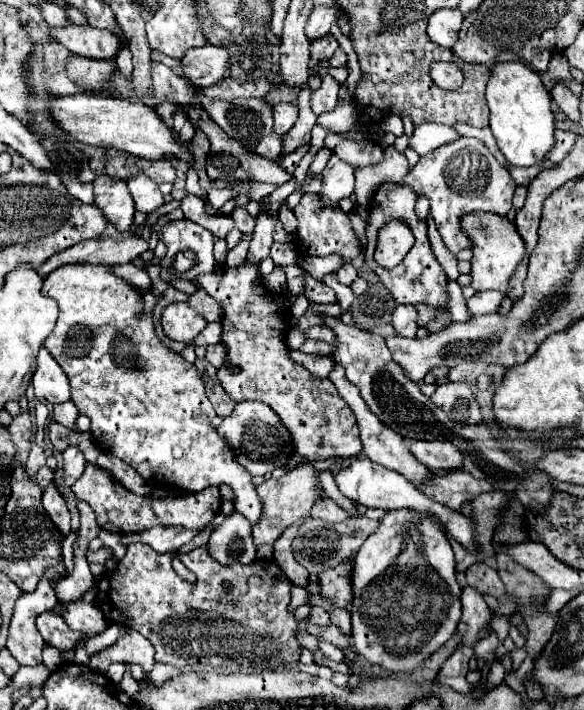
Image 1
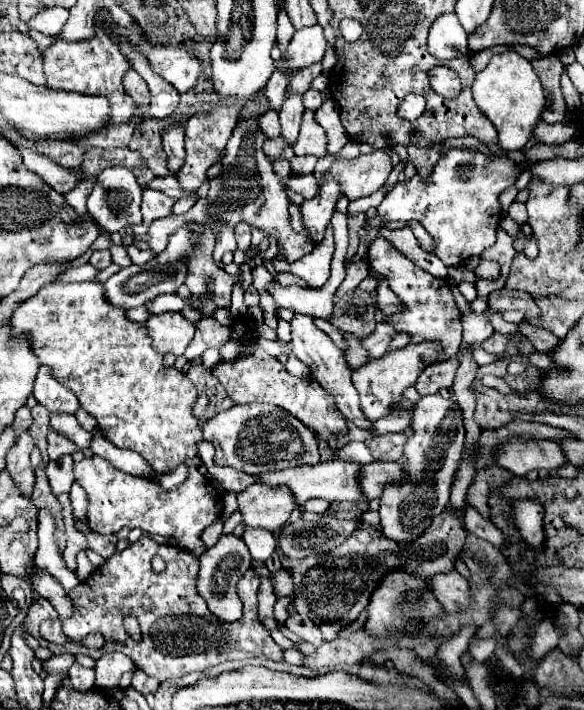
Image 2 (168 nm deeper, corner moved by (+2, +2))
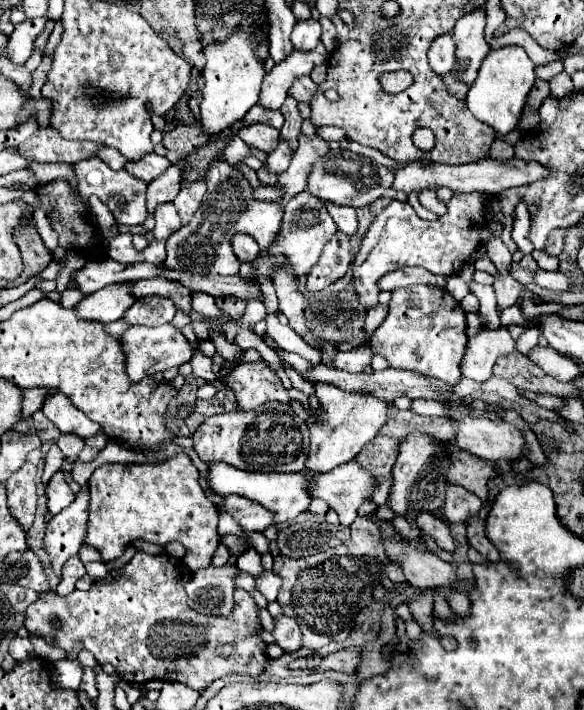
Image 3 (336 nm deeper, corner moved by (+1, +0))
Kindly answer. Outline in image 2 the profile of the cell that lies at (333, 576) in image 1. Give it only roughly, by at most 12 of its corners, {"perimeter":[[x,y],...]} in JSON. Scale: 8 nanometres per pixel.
{"perimeter":[[445,509],[415,545],[359,529],[329,555],[283,557],[295,607],[323,637],[357,619],[381,573],[449,573],[463,511]]}

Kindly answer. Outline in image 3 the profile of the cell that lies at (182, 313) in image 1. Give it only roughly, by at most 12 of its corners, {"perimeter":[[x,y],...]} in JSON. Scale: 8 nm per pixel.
{"perimeter":[[174,325],[120,337],[130,383],[180,367],[192,347]]}

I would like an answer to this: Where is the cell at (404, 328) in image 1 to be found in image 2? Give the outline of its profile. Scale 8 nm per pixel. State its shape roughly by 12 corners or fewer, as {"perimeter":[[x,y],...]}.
{"perimeter":[[389,321],[377,329],[363,341],[371,359],[381,357],[395,335]]}

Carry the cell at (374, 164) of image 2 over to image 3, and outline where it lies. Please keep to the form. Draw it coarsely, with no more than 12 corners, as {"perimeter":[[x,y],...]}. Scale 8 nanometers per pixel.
{"perimeter":[[350,155],[324,157],[308,173],[320,201],[366,207],[394,173]]}

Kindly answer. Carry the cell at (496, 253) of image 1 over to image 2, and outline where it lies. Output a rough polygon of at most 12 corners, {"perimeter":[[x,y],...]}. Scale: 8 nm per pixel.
{"perimeter":[[481,259],[475,267],[479,279],[497,279],[501,265]]}

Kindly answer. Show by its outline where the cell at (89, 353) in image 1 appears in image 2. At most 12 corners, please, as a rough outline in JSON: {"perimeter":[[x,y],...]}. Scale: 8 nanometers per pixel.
{"perimeter":[[97,281],[11,319],[113,445],[197,455],[189,377]]}

